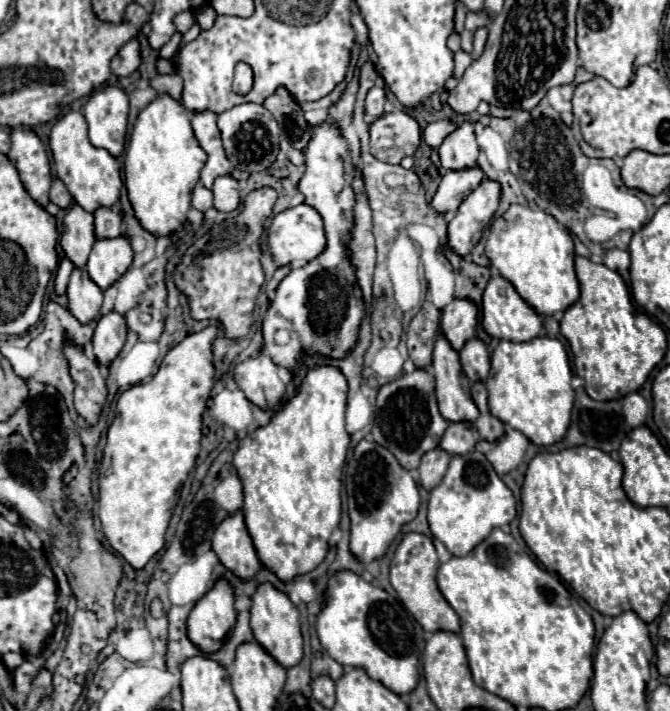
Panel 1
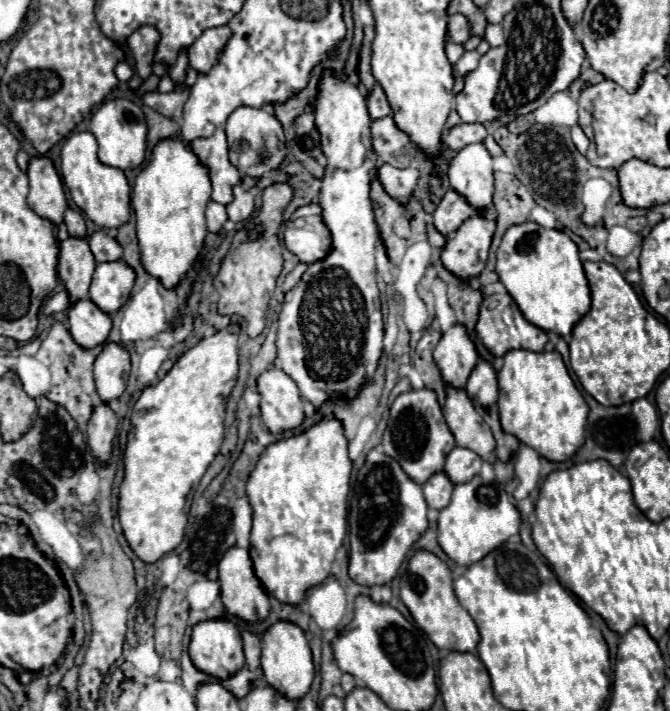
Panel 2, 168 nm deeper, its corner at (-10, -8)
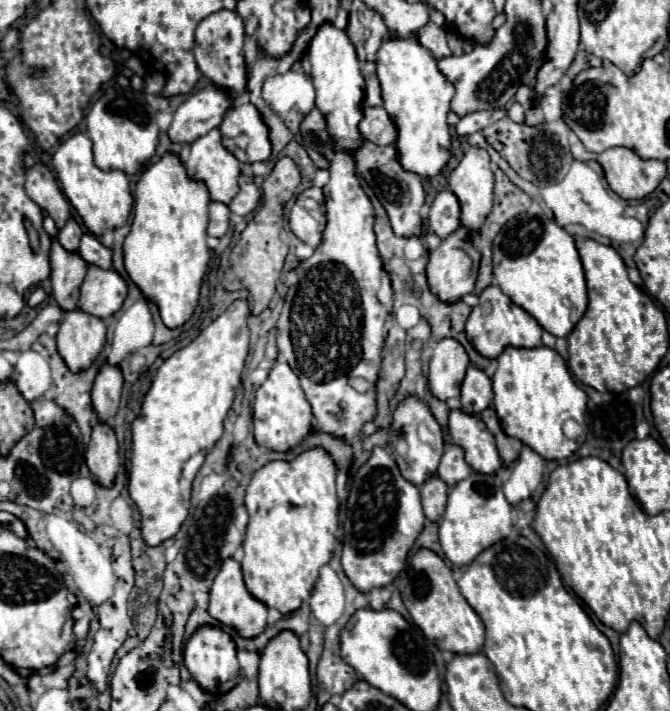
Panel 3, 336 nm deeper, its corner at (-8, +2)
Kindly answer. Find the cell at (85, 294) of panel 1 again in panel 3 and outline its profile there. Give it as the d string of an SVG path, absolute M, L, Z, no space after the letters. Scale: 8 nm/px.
M82 310L64 312L56 334L56 348L66 366L78 374L88 370L100 356L106 342L106 326Z

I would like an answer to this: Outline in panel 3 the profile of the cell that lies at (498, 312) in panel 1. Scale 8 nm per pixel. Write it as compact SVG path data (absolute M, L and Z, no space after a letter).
M488 286L480 294L478 306L472 308L470 318L466 322L466 338L476 348L476 352L484 358L498 358L504 348L536 348L542 344L542 328L540 324L520 306L516 306L498 286Z

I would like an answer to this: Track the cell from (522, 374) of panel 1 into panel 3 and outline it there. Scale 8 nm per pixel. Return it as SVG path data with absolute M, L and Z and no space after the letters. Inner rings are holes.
M546 346L538 348L506 348L498 356L498 370L492 378L494 410L502 424L502 430L524 442L538 452L544 460L562 460L572 456L587 433L586 394L572 380L562 356ZM572 420L581 425L585 433L577 439L564 436L562 424Z

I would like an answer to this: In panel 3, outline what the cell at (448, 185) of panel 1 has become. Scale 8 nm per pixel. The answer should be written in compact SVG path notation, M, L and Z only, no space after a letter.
M450 190L440 192L434 198L434 202L430 206L428 224L430 224L430 230L440 238L446 238L458 230L458 226L460 226L460 204L458 204L458 198Z

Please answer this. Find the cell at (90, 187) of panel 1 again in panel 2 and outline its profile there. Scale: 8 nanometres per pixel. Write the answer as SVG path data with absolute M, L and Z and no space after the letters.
M74 132L62 144L60 174L74 204L100 228L120 228L130 218L130 184L120 168L106 166L96 156L96 138L92 132Z

